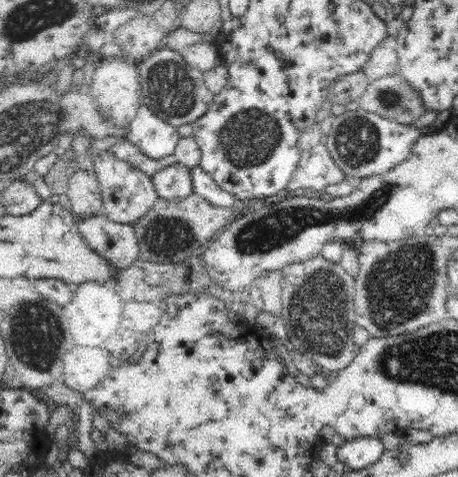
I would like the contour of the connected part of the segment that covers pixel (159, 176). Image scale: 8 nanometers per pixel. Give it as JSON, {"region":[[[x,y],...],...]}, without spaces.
{"region":[[[174,161],[154,173],[151,181],[160,198],[175,200],[191,190],[191,169]]]}

